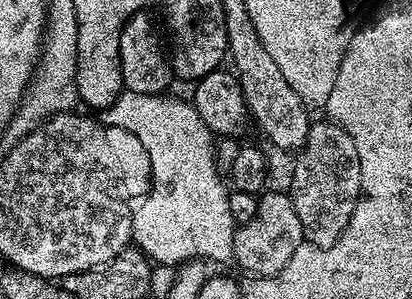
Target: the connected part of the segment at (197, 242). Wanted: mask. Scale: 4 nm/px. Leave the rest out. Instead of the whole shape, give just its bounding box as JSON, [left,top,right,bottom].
[101,90,236,265]

